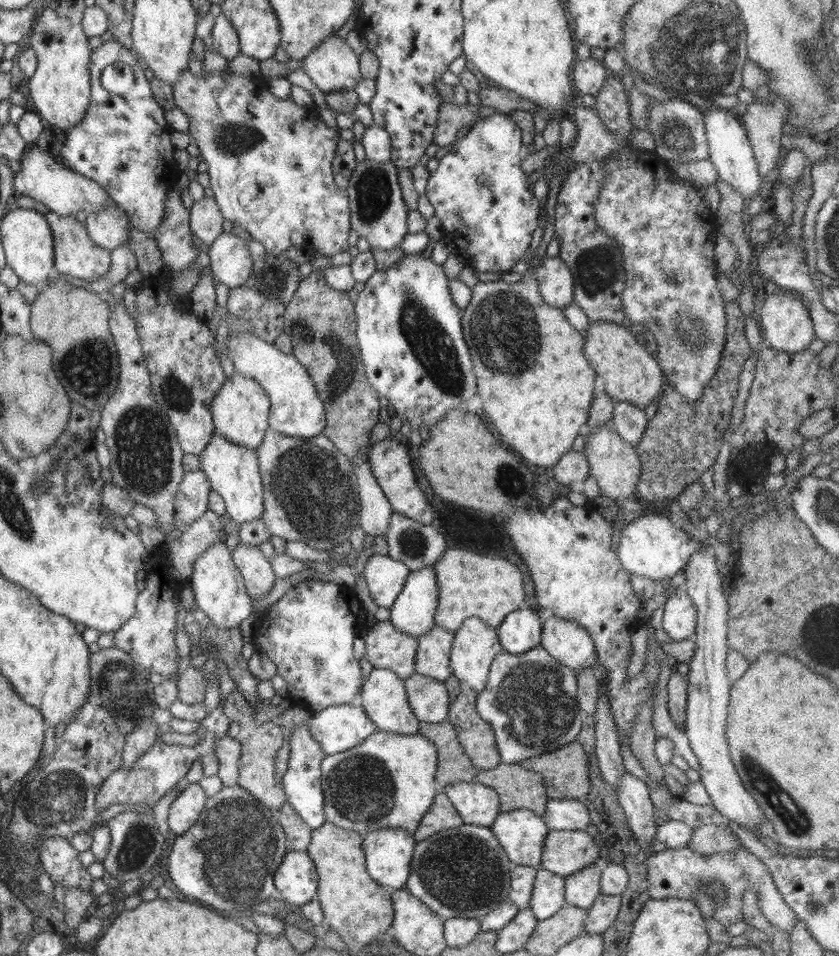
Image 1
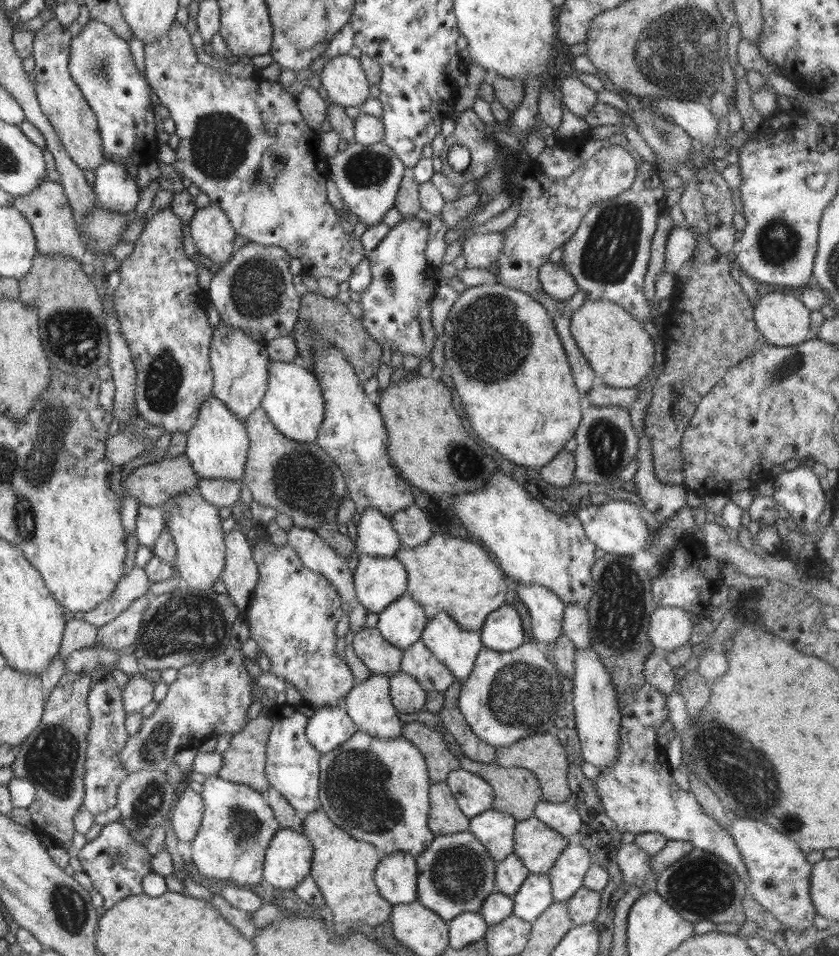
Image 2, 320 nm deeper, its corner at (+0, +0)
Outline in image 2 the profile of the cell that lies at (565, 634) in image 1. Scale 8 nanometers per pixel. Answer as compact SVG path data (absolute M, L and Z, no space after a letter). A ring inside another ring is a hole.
M518 584L516 594L530 612L534 638L538 639L543 647L556 644L555 640L564 635L562 622L566 604L556 594L538 584Z

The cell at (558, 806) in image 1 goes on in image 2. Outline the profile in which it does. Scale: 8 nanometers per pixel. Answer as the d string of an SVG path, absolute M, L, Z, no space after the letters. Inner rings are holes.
M542 800L536 805L534 816L566 837L578 833L583 825L575 807L566 805L565 802L554 803Z

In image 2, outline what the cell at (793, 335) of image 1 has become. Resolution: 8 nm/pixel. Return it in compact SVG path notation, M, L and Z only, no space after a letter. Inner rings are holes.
M768 293L753 308L753 319L765 342L772 346L794 346L810 338L810 312L791 293Z

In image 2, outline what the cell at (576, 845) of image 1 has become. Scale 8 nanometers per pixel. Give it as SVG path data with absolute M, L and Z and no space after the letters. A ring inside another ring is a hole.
M535 816L514 825L513 853L530 873L548 874L568 843L568 837L546 826Z

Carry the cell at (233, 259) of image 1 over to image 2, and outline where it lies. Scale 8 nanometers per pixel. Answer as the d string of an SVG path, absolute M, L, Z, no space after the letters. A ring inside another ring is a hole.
M210 204L196 209L190 222L190 232L200 256L210 258L222 266L234 254L234 242L237 234L225 212Z

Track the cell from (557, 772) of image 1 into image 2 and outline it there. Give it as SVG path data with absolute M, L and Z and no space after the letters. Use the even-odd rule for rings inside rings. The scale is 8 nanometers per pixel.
M534 734L521 738L510 746L496 748L496 765L501 767L517 766L532 771L539 780L539 785L543 794L543 800L554 803L564 803L568 796L572 796L567 781L568 758L566 751L556 735Z

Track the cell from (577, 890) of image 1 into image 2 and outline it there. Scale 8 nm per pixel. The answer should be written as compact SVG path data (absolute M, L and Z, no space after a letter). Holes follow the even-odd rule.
M568 843L547 874L551 882L553 899L567 901L583 886L584 875L592 865L586 846Z

